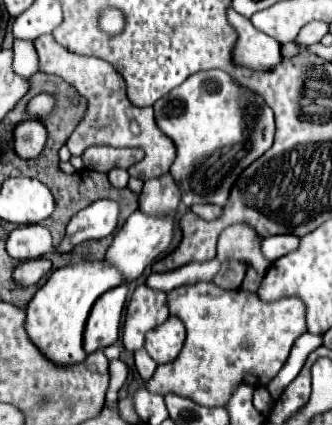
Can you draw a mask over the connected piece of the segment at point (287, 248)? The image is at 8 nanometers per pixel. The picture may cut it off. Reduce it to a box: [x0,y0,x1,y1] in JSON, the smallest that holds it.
[263,235,299,261]

